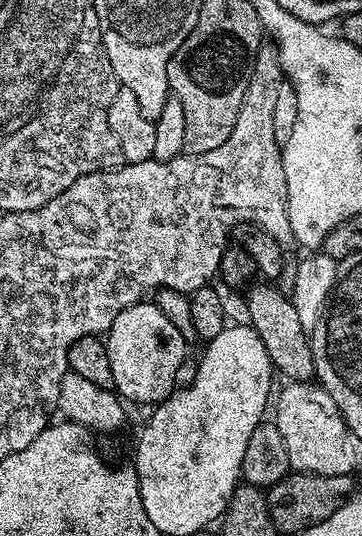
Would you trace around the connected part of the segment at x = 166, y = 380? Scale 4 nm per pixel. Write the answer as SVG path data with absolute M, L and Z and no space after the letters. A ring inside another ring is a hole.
M142 300L121 310L107 331L104 344L111 360L113 390L126 403L156 404L172 395L177 386L179 364L187 356L187 343L153 300Z

